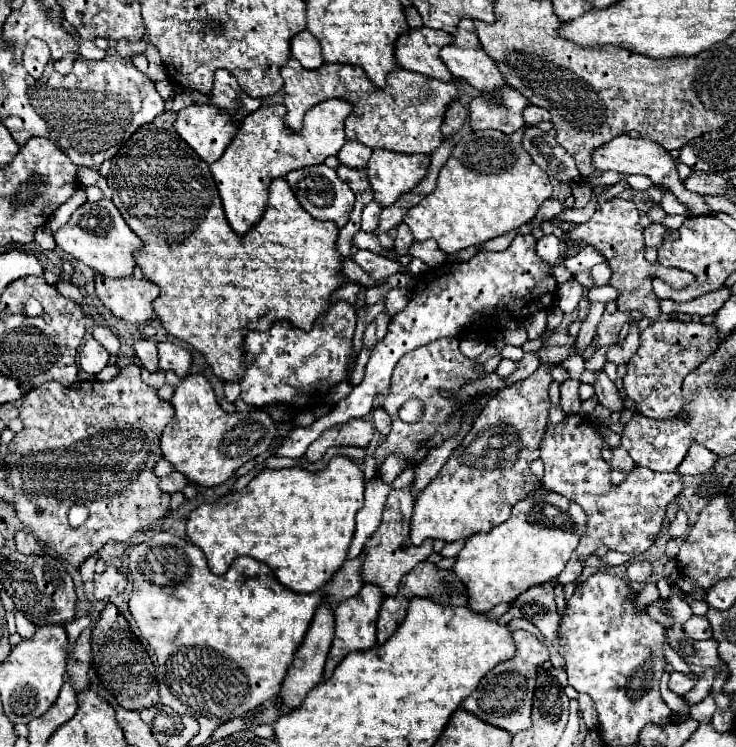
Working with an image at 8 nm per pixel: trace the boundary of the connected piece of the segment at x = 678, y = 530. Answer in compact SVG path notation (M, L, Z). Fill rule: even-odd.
M678 510L676 518L670 522L670 534L672 538L680 538L684 536L686 530L688 530L688 514L684 510Z

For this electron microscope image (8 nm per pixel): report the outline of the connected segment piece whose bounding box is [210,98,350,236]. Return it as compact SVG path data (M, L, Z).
M332 98L316 104L304 116L304 128L300 132L290 132L284 126L284 106L264 104L254 114L242 120L234 142L226 148L226 154L210 166L212 178L216 182L226 220L236 234L246 234L262 218L268 206L268 184L274 178L284 178L290 170L322 164L328 156L340 152L346 142L344 120L350 114L350 106L344 100Z

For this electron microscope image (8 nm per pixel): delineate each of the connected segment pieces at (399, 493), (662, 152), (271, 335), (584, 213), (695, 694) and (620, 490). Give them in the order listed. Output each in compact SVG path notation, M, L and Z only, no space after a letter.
M412 484L400 490L392 490L386 498L384 504L384 516L376 532L366 540L364 544L364 564L362 564L362 582L364 584L378 584L384 596L394 596L400 586L400 578L408 574L416 564L426 560L432 554L432 544L434 540L426 540L420 546L414 546L410 542L410 516L412 516L412 506L408 508L406 504L406 494L412 492Z
M622 134L622 136L616 136L612 142L604 144L602 148L598 148L592 156L592 162L598 170L612 170L612 172L620 172L620 174L642 174L642 176L648 176L656 186L668 186L680 204L686 206L686 210L694 216L708 216L712 212L712 208L704 202L702 196L686 190L678 178L678 170L676 170L676 160L670 156L670 152L652 142L652 140L644 140L644 138L630 138L628 134Z
M344 300L336 302L326 316L318 318L310 332L298 330L288 322L276 322L268 332L248 332L246 336L246 374L240 380L242 400L252 406L266 406L266 404L288 404L304 408L310 404L318 392L326 392L342 380L350 380L346 376L346 362L352 352L352 336L356 330L356 308Z
M592 192L592 198L590 202L584 206L584 208L572 208L572 210L562 210L560 214L556 214L554 218L558 220L568 220L568 222L574 222L574 224L584 224L594 212L596 212L596 206L598 206L598 196L600 192Z
M706 670L704 678L700 678L700 680L696 682L696 686L684 696L687 704L692 706L708 696L708 690L712 688L712 682L714 682L714 672L712 672L712 670Z
M578 414L566 416L556 426L548 426L540 442L540 460L544 462L544 476L540 480L542 488L580 504L588 518L586 532L580 538L572 560L556 578L562 586L574 582L582 574L582 562L602 546L630 554L642 554L648 550L660 536L660 528L666 520L666 506L682 492L680 474L654 472L644 467L636 467L622 484L614 486L610 482L610 466L602 458L602 446L602 436L598 436L590 424L584 424L584 418Z

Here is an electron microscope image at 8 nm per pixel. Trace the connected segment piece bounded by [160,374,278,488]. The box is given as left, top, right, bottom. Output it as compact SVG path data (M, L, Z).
M198 374L182 378L170 404L174 406L174 418L160 438L162 456L190 482L208 488L224 484L240 466L266 452L278 430L278 424L262 410L248 414L224 412L216 402L210 382Z

